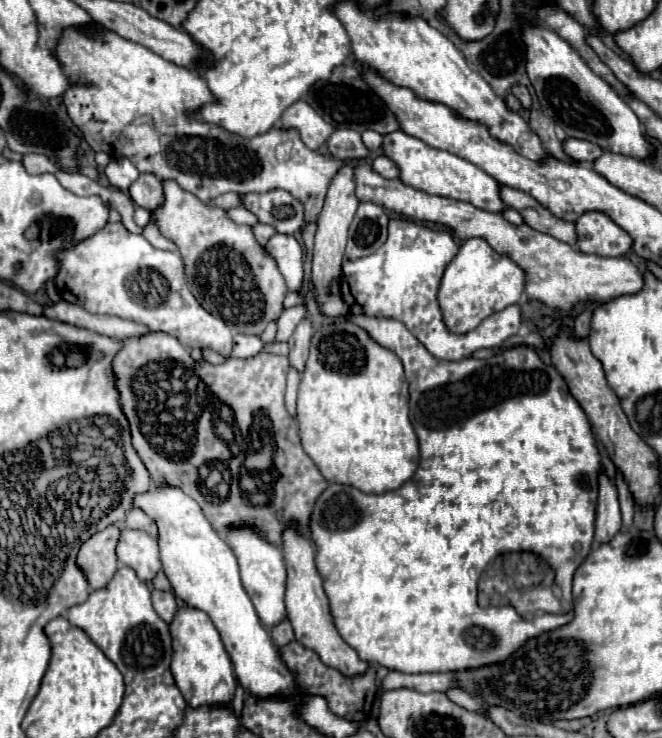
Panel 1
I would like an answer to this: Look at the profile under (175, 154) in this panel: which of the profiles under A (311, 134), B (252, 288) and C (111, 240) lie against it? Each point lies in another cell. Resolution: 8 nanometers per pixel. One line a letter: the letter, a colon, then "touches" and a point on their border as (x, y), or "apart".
A: touches (299, 137)
B: touches (186, 190)
C: apart

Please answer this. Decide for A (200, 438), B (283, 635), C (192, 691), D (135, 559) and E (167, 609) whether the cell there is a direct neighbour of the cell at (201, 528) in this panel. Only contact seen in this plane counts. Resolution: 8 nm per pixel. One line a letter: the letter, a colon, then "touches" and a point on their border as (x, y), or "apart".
A: touches (191, 498)
B: touches (271, 638)
C: touches (219, 635)
D: touches (158, 553)
E: touches (176, 596)

